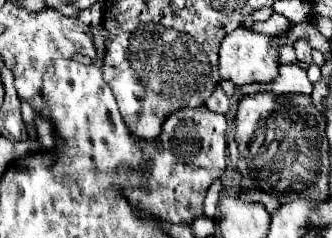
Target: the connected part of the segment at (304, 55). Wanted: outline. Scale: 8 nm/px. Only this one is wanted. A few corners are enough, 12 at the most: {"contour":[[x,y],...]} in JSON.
{"contour":[[305,38],[295,42],[297,60],[303,68],[311,64],[311,46]]}

